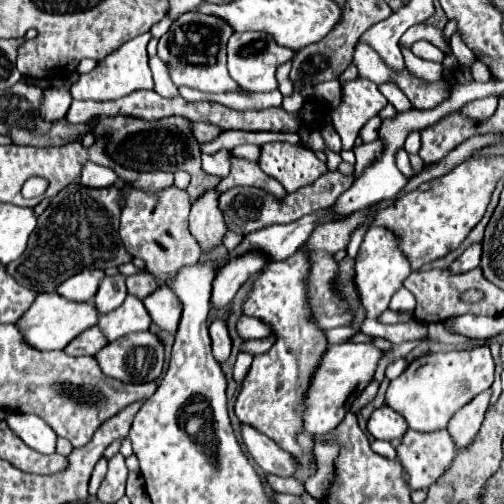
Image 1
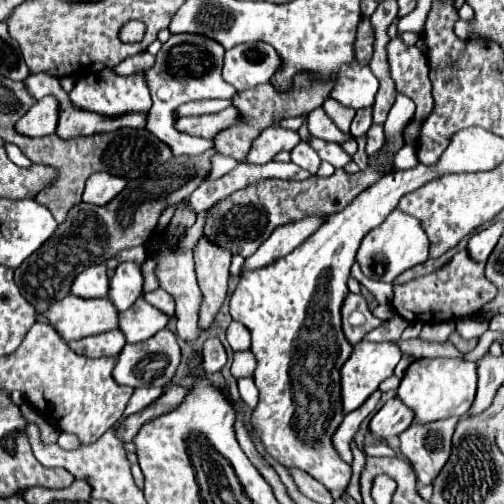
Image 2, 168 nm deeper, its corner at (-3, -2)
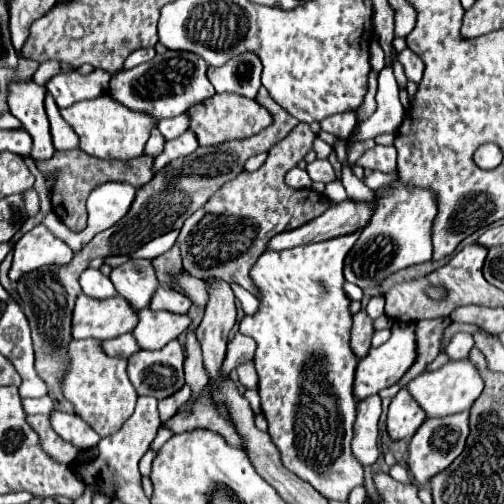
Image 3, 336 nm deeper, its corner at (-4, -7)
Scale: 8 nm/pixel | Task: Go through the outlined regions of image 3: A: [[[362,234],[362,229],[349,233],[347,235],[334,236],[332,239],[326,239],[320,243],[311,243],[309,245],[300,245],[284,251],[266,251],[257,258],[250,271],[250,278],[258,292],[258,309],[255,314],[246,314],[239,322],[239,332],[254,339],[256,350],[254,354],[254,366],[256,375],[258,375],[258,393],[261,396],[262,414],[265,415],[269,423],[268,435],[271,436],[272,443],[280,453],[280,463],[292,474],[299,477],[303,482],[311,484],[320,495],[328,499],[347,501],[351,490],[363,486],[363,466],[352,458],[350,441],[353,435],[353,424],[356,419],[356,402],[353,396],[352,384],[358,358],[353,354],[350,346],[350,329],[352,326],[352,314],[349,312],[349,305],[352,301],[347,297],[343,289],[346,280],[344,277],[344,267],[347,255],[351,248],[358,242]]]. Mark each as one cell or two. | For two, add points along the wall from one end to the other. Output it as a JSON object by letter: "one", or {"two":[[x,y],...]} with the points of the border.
{"A":"one"}

